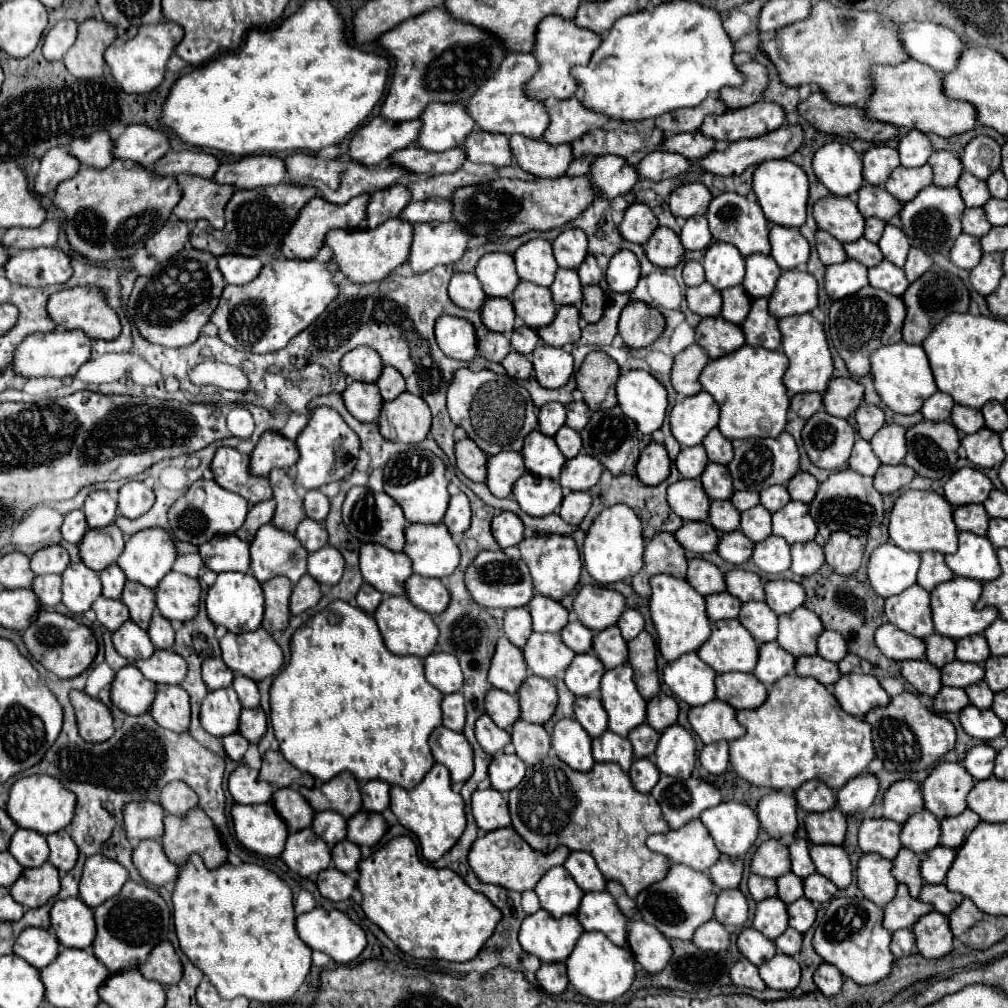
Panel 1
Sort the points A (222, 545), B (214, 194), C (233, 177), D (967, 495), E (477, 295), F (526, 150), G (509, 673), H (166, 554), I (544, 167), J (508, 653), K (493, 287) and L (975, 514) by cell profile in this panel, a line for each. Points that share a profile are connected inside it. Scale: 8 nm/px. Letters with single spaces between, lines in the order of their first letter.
A
B
C
D
E
F I
G J
H
K
L

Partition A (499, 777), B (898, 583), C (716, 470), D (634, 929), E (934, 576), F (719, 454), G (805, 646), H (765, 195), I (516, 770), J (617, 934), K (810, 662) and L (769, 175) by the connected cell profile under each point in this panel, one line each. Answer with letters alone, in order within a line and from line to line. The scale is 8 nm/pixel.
A I
B
C
D
E
F
G
H L
J
K

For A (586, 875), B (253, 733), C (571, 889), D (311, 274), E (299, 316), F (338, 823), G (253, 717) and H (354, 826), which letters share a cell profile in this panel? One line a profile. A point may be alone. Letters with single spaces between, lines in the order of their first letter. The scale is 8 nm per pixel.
A
B G
C
D E
F
H

